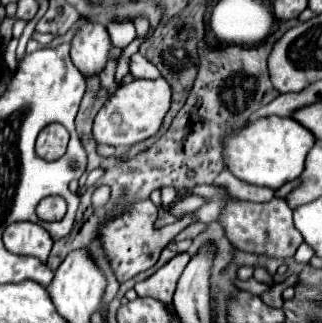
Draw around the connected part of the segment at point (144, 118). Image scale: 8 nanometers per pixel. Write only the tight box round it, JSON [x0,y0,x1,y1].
[93,78,171,148]

